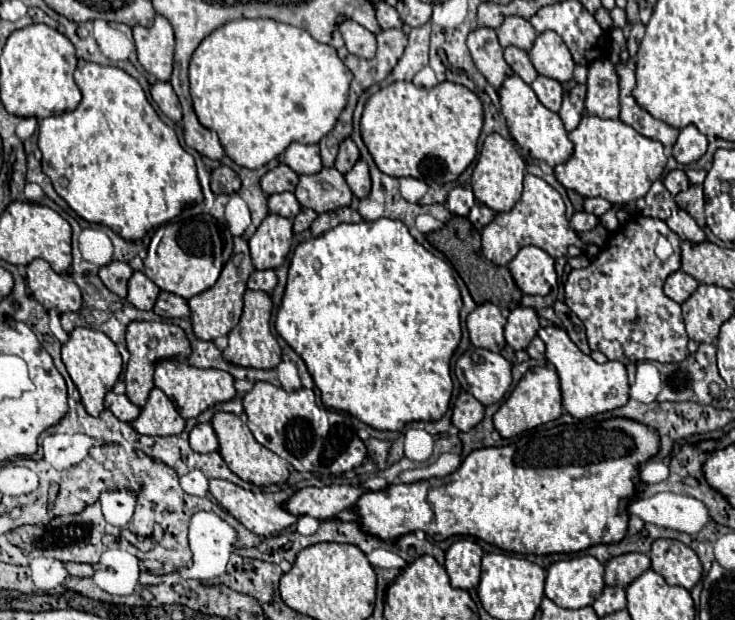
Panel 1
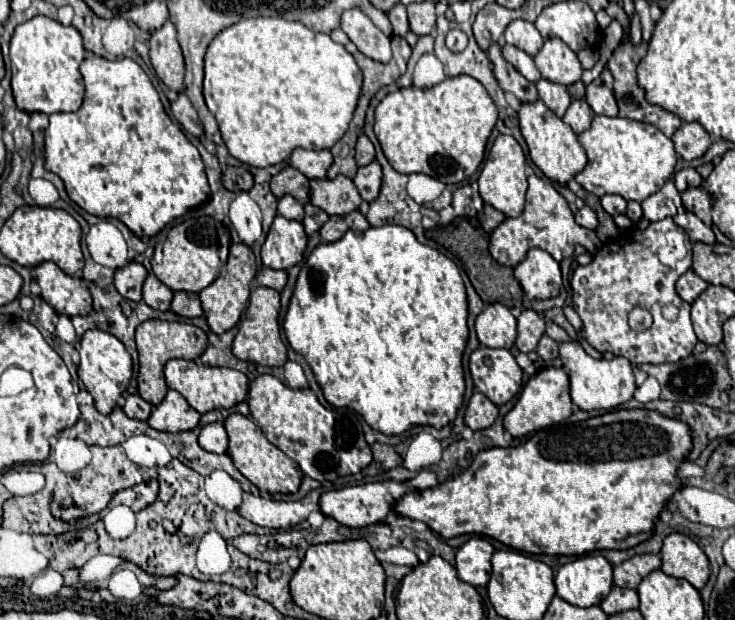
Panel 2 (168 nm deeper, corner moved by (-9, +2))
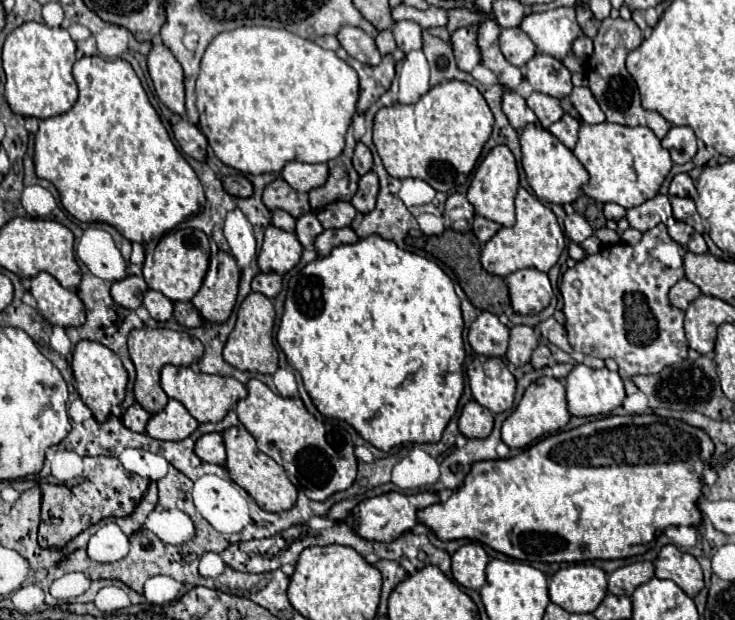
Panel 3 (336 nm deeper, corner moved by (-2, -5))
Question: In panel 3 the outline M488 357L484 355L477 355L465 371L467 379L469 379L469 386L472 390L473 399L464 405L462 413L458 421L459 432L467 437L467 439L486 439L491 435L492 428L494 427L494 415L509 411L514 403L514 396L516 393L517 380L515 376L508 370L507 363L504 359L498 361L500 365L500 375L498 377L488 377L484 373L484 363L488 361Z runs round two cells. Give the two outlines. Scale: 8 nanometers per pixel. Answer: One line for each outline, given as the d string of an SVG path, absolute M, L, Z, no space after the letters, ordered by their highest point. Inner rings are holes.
M477 355L465 371L469 386L472 390L473 399L480 403L482 407L486 407L492 413L503 413L509 411L514 403L516 393L517 380L515 376L508 370L507 363L504 359L498 361L500 365L500 375L498 377L488 377L484 373L484 363L488 361L488 357Z
M475 399L464 405L458 421L459 432L467 439L486 439L494 427L492 411L482 407Z

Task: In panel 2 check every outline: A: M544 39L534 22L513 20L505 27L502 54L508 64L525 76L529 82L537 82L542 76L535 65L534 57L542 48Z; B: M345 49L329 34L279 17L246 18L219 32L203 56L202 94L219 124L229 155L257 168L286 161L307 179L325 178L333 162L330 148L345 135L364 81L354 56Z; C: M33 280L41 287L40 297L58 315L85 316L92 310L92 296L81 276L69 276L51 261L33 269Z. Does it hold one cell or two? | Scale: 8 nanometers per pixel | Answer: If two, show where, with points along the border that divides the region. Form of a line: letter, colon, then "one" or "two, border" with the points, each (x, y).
A: two, border (503, 43), (515, 45), (533, 57)
B: two, border (329, 149), (297, 147), (287, 158), (287, 161)
C: one

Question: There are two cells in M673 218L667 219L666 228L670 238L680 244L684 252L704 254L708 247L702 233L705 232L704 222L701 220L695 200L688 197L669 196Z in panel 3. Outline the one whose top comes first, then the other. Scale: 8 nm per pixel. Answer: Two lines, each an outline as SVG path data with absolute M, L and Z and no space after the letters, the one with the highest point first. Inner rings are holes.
M669 196L669 201L672 206L673 218L680 222L691 224L696 232L701 234L705 232L704 222L697 212L693 198Z
M676 218L667 219L666 228L670 238L680 244L684 252L704 254L708 252L708 247L704 237L691 224L683 223Z

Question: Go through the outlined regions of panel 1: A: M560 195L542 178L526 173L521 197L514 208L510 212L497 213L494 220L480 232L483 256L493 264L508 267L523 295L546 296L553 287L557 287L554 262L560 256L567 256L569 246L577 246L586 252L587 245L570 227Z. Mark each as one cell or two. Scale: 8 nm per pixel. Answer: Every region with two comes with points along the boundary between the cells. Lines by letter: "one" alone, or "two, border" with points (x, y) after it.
A: two, border (554, 259), (543, 249), (530, 244), (524, 245), (511, 258), (507, 266)

